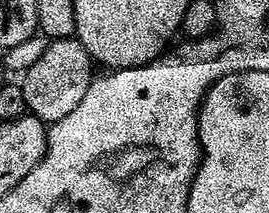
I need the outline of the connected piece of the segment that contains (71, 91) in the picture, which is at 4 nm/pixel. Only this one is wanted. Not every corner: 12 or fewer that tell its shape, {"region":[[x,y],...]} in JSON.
{"region":[[75,36],[49,40],[22,73],[26,110],[70,115],[94,76]]}

